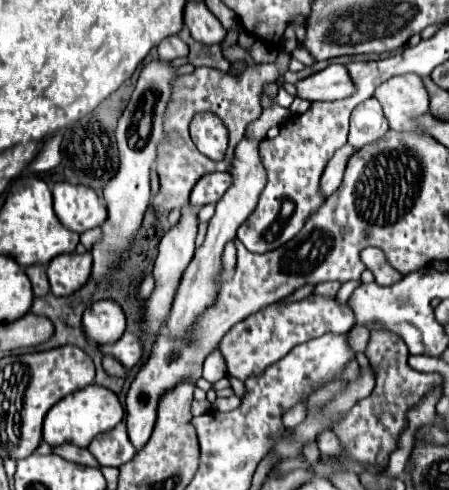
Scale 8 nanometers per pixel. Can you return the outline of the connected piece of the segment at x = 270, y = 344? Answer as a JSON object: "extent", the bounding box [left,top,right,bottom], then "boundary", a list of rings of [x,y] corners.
{"extent":[218,294,354,382],"boundary":[[[312,294],[298,302],[280,302],[266,306],[264,310],[258,310],[244,322],[232,326],[232,330],[228,330],[228,334],[220,340],[218,348],[226,360],[228,376],[234,376],[244,382],[246,378],[262,374],[270,364],[284,358],[296,344],[308,342],[326,332],[346,334],[352,330],[354,322],[354,312],[348,304],[340,304],[336,296],[330,298]]]}

